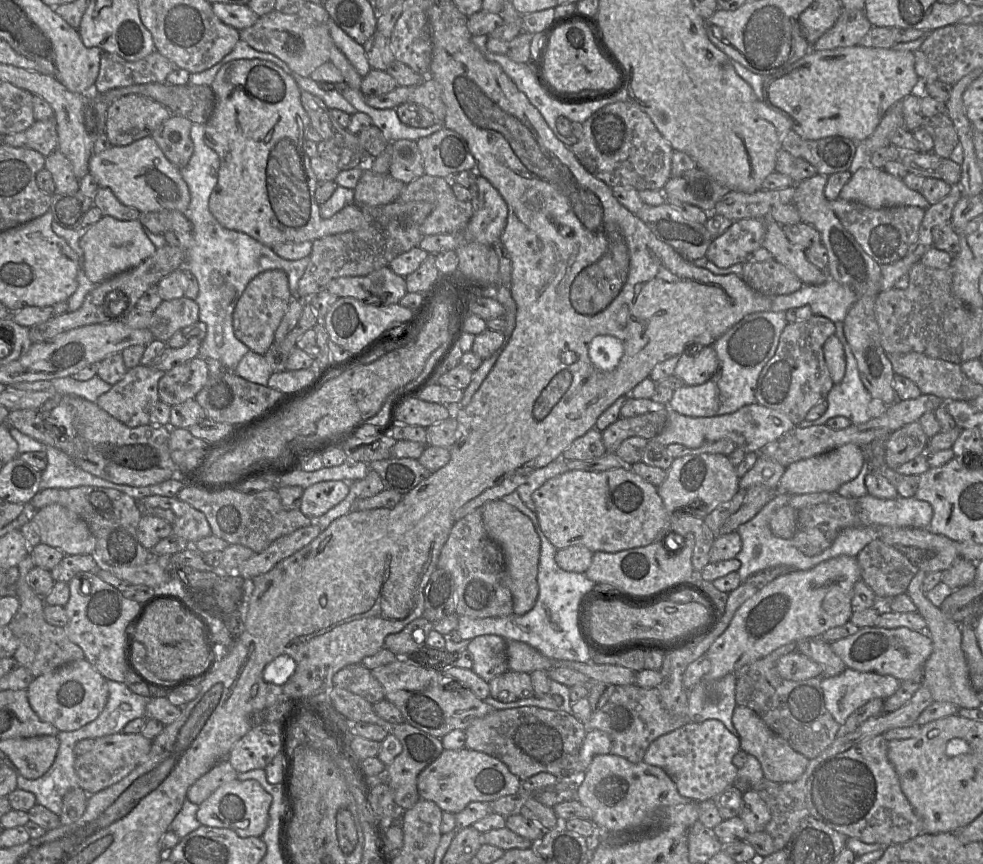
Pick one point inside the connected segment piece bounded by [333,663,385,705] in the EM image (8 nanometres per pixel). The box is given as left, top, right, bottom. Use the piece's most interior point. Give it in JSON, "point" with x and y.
{"point":[356,678]}

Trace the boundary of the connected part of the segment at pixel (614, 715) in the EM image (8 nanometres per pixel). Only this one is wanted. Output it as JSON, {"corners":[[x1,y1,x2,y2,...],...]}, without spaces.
{"corners":[[633,683,617,685,607,703,601,709,593,711,584,724,588,730,602,730,610,736,612,754,636,763,644,759,648,747,654,740,688,722,688,716,678,717,666,709,658,688,642,688]]}

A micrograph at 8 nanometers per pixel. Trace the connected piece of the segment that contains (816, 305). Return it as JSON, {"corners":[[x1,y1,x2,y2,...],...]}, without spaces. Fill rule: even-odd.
{"corners":[[829,277,821,285,803,285,794,293,773,297,771,311,786,312,790,309,808,306,814,315,828,318,836,324,842,323,845,320,848,311,856,300,857,295,849,286,841,284]]}

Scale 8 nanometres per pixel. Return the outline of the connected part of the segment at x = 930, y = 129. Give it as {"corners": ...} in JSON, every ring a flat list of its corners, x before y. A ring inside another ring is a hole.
{"corners":[[945,113,924,117,921,127,933,138,933,153,943,158,949,158,959,143,957,131,950,117]]}

